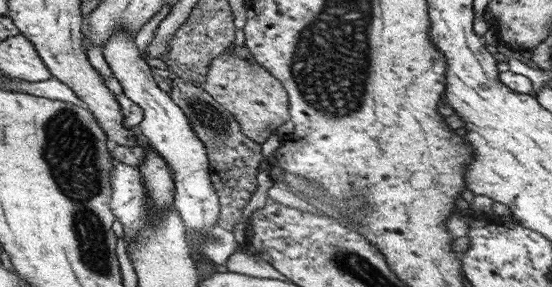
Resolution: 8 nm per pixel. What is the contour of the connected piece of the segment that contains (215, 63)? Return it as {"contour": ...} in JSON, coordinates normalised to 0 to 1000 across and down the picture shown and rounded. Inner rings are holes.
{"contour":[[[417,153],[409,188],[380,209],[368,307],[388,352],[411,380],[435,432],[435,460],[464,498],[475,502],[500,443],[524,418],[522,338],[511,293],[478,233],[471,230],[457,181],[442,157]]]}

